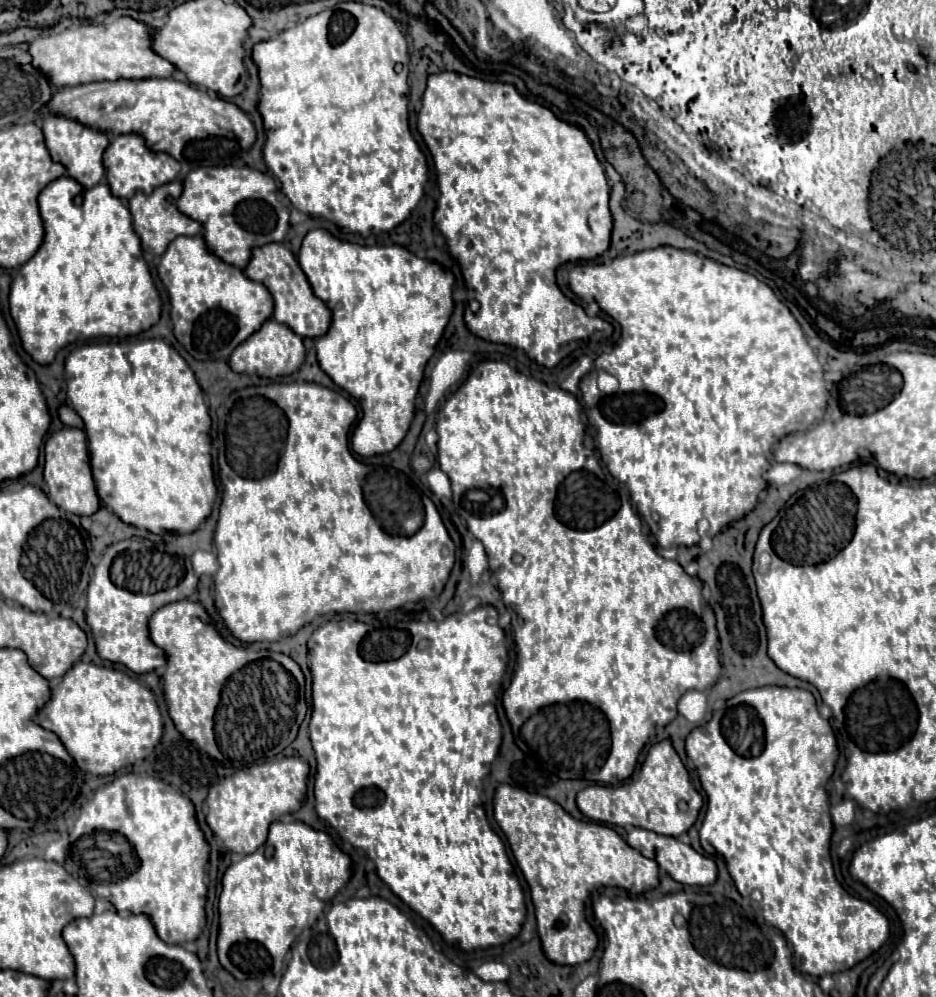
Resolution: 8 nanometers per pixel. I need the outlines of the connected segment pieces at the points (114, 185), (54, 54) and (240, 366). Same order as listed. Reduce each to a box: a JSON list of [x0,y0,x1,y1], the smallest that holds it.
[[105,133,181,199],[31,13,177,87],[229,319,305,377]]

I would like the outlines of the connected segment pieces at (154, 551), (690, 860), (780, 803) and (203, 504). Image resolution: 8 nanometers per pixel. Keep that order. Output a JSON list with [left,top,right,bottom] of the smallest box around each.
[[87,537,199,673],[627,827,717,885],[685,687,889,977],[65,339,217,533]]

